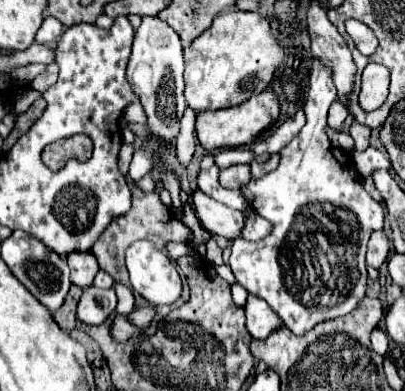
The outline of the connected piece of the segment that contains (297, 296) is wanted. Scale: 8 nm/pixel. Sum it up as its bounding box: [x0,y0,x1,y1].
[229,59,383,335]

